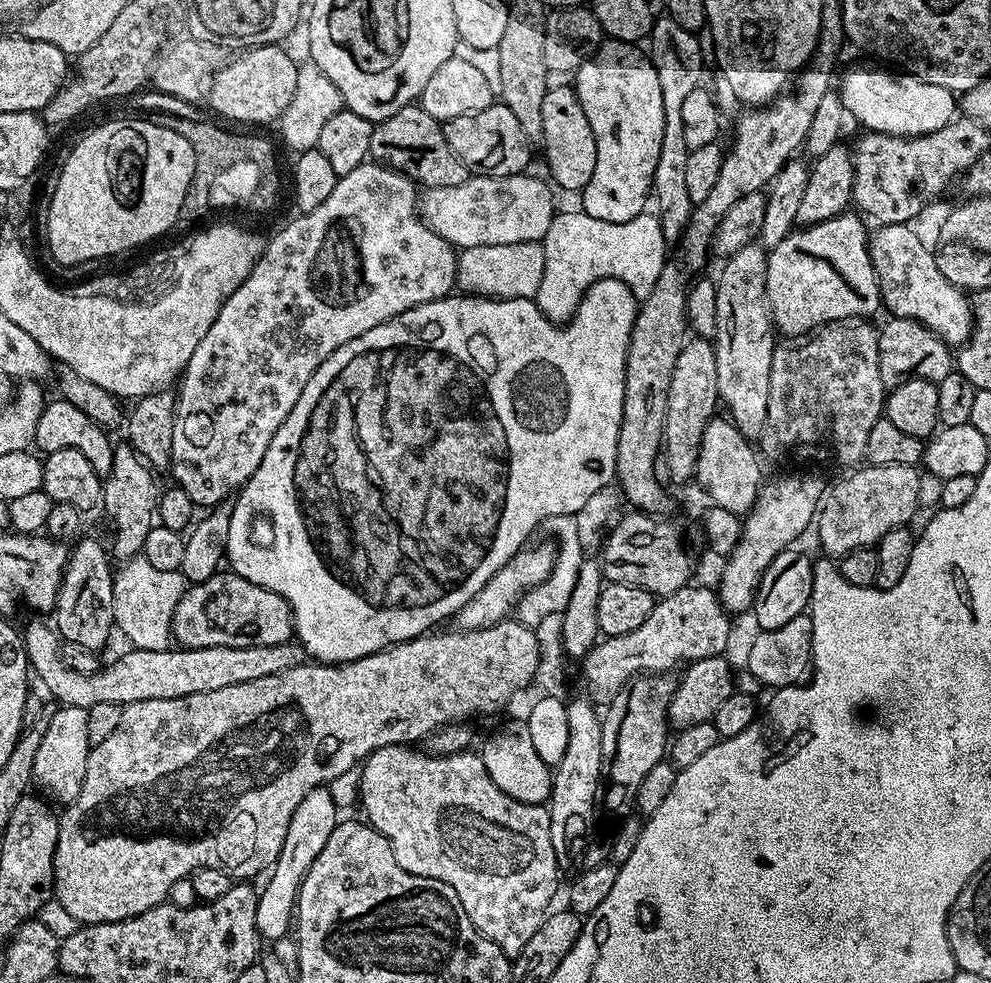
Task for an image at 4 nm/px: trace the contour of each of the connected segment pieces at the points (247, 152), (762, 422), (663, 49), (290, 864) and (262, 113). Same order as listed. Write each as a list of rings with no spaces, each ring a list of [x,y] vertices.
[[[158,110],[146,112],[144,118],[150,122],[154,122],[154,126],[163,126],[168,130],[174,130],[176,134],[182,135],[183,140],[191,146],[194,161],[193,176],[190,186],[185,189],[182,206],[178,213],[181,221],[188,222],[188,208],[196,208],[196,212],[192,212],[192,222],[201,221],[207,215],[209,206],[212,206],[212,184],[216,180],[218,172],[222,169],[228,169],[242,160],[251,161],[260,172],[262,185],[257,188],[254,197],[256,203],[259,201],[259,208],[268,210],[275,204],[280,188],[276,172],[276,156],[271,142],[264,137],[230,132],[212,122],[192,120]]]
[[[753,242],[742,246],[738,254],[727,257],[723,261],[724,269],[720,277],[715,277],[717,290],[717,330],[714,337],[716,361],[718,362],[718,394],[720,404],[728,407],[727,415],[738,431],[751,442],[759,441],[764,435],[766,426],[766,406],[770,406],[770,366],[778,344],[772,337],[774,325],[772,312],[768,308],[768,295],[766,294],[766,266],[768,265],[768,252],[763,244]]]
[[[667,14],[653,21],[652,31],[648,35],[650,59],[662,87],[663,108],[661,153],[658,154],[658,165],[655,166],[652,179],[652,194],[654,204],[656,200],[658,206],[656,214],[660,218],[663,238],[668,244],[677,243],[684,235],[694,207],[686,187],[686,165],[691,148],[686,145],[686,138],[683,136],[682,103],[702,82],[702,52],[698,39],[695,33],[681,28]]]
[[[327,787],[310,790],[310,794],[306,794],[306,798],[298,802],[298,810],[294,810],[290,826],[286,830],[286,838],[282,842],[280,857],[270,869],[268,885],[260,892],[256,929],[265,941],[280,940],[287,932],[289,935],[294,924],[296,896],[300,892],[300,884],[310,870],[314,858],[322,854],[322,846],[326,846],[330,834],[334,834],[337,823],[338,809]]]
[[[262,44],[255,48],[250,48],[239,53],[240,56],[237,58],[229,59],[228,63],[225,64],[221,72],[212,80],[212,88],[208,91],[207,103],[212,104],[212,108],[216,112],[221,112],[228,120],[241,120],[244,124],[268,124],[271,122],[279,121],[280,116],[286,110],[286,106],[290,106],[290,98],[294,98],[294,85],[298,83],[298,64],[297,61],[292,61],[286,53],[283,52],[283,47],[275,44]]]

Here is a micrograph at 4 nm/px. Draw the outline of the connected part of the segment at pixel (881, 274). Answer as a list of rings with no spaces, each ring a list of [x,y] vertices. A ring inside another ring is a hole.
[[[911,223],[907,224],[881,224],[871,233],[868,242],[868,253],[880,283],[880,298],[885,309],[889,308],[893,317],[901,316],[916,320],[929,328],[940,340],[949,346],[963,346],[967,344],[972,334],[972,301],[965,289],[952,284],[938,270],[935,251],[924,245],[924,240],[912,229]]]

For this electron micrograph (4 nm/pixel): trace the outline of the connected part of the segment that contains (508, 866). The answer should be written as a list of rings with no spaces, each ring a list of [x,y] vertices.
[[[391,744],[363,761],[359,807],[364,807],[367,823],[390,842],[402,870],[454,886],[454,894],[458,894],[458,902],[462,902],[462,910],[466,910],[470,922],[474,922],[476,929],[490,938],[498,950],[515,958],[522,954],[538,926],[542,926],[556,896],[558,865],[554,842],[550,842],[547,807],[543,803],[515,801],[503,793],[488,777],[486,766],[475,751],[438,756],[416,750],[412,746]]]

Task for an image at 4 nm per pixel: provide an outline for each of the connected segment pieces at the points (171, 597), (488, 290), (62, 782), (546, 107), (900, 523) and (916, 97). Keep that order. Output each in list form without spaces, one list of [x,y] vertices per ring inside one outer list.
[[[143,554],[123,561],[114,572],[114,618],[116,628],[133,648],[166,650],[173,647],[174,610],[186,590],[183,571],[157,570]]]
[[[531,240],[530,242],[506,242],[504,246],[470,246],[459,249],[456,257],[456,288],[461,293],[470,296],[487,296],[494,300],[531,300],[538,294],[538,285],[542,282],[542,270],[546,270],[546,254],[541,241]]]
[[[60,706],[54,718],[51,719],[47,733],[38,746],[38,755],[34,758],[32,778],[35,787],[40,787],[41,793],[49,792],[44,794],[51,797],[53,801],[61,800],[61,805],[64,806],[71,804],[74,798],[78,798],[78,790],[82,790],[82,778],[86,778],[86,762],[90,747],[86,738],[87,717],[88,709],[86,708]]]
[[[563,86],[546,92],[542,101],[542,138],[542,159],[549,166],[551,183],[557,189],[583,193],[586,182],[594,178],[598,146],[594,142],[594,130],[590,130],[590,121],[586,119],[586,110],[582,110],[582,102],[578,102],[575,87]]]
[[[867,465],[851,472],[854,473],[838,481],[832,489],[827,489],[815,517],[814,531],[824,547],[823,555],[828,558],[839,558],[850,554],[850,550],[873,547],[890,530],[909,525],[916,510],[920,508],[921,473],[917,467]]]
[[[856,68],[853,72],[846,73],[844,81],[838,84],[845,113],[851,119],[853,116],[861,124],[861,129],[891,136],[921,136],[934,130],[942,130],[942,126],[949,124],[957,115],[957,93],[946,90],[946,86],[934,86],[934,82],[922,82],[922,78],[917,76],[901,74],[896,70],[888,71],[892,72],[883,72],[880,68]]]

